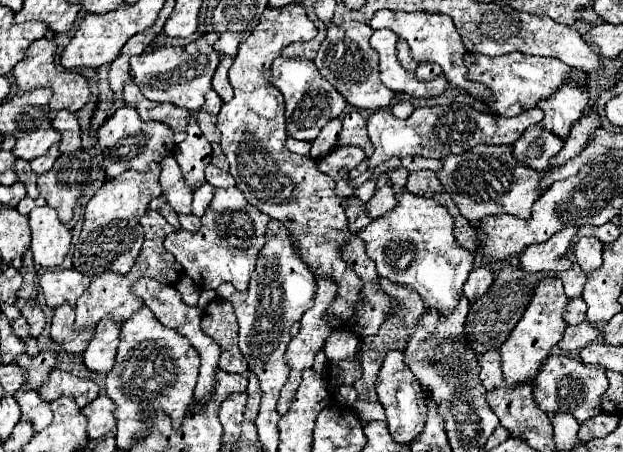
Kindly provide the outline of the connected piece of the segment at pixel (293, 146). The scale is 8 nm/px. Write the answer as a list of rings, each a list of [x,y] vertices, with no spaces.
[[[288,136],[286,139],[286,147],[291,152],[299,154],[299,155],[308,156],[311,146],[312,146],[311,142],[308,142],[308,141],[300,141],[290,136]]]

